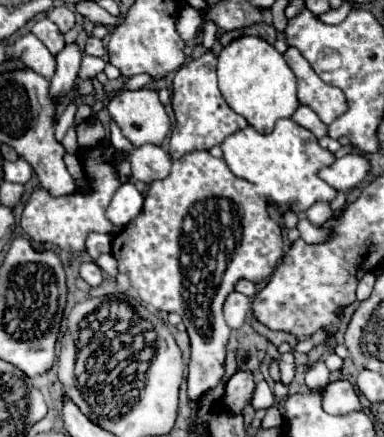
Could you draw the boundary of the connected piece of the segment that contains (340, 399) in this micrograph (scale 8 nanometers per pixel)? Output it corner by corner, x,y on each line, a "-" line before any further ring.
334,381
324,389
324,411
332,415
346,415
350,411
362,409
354,387
348,381

